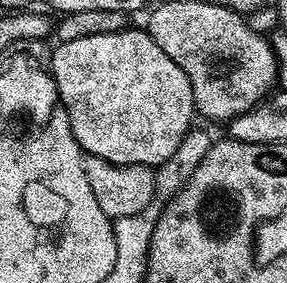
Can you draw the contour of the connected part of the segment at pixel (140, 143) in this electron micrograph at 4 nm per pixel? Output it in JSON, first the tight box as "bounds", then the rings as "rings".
{"bounds":[50,27,196,167],"rings":[[[129,27],[122,31],[114,31],[110,35],[86,35],[86,39],[59,42],[52,51],[50,74],[56,81],[59,104],[70,119],[70,131],[80,144],[81,150],[89,157],[104,159],[114,165],[159,167],[163,161],[170,159],[170,155],[174,155],[174,151],[178,151],[178,143],[182,143],[182,139],[193,128],[192,117],[194,118],[196,113],[196,104],[190,91],[190,79],[186,79],[186,71],[182,71],[182,67],[178,67],[178,63],[174,63],[174,59],[170,59],[170,55],[166,55],[166,51],[162,51],[162,47],[158,47],[158,43],[154,43],[152,36],[143,28]]]}

